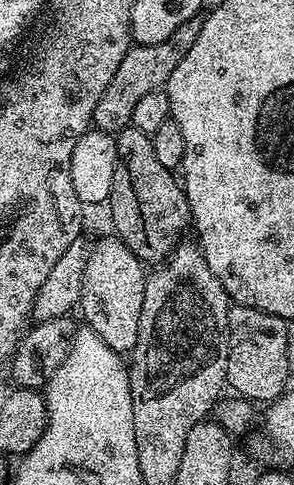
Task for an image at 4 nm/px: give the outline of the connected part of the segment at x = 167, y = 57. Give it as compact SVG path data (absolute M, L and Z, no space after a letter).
M196 17L185 21L165 41L157 41L157 45L133 45L125 53L125 61L117 65L117 73L109 77L109 85L105 85L105 93L101 93L101 101L97 101L97 109L93 120L98 130L108 133L118 133L130 124L133 117L133 108L137 100L146 97L148 93L161 91L166 88L169 77L177 65L181 65L181 57L189 53L193 41L197 41L197 33L201 33L203 19Z

